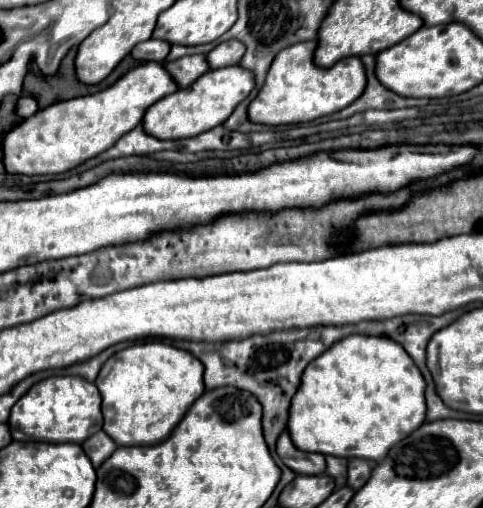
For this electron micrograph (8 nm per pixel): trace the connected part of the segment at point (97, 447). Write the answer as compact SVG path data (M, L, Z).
M99 431L83 443L83 449L85 449L87 457L91 459L93 467L101 467L101 463L111 457L111 453L117 449L117 445L105 431Z

